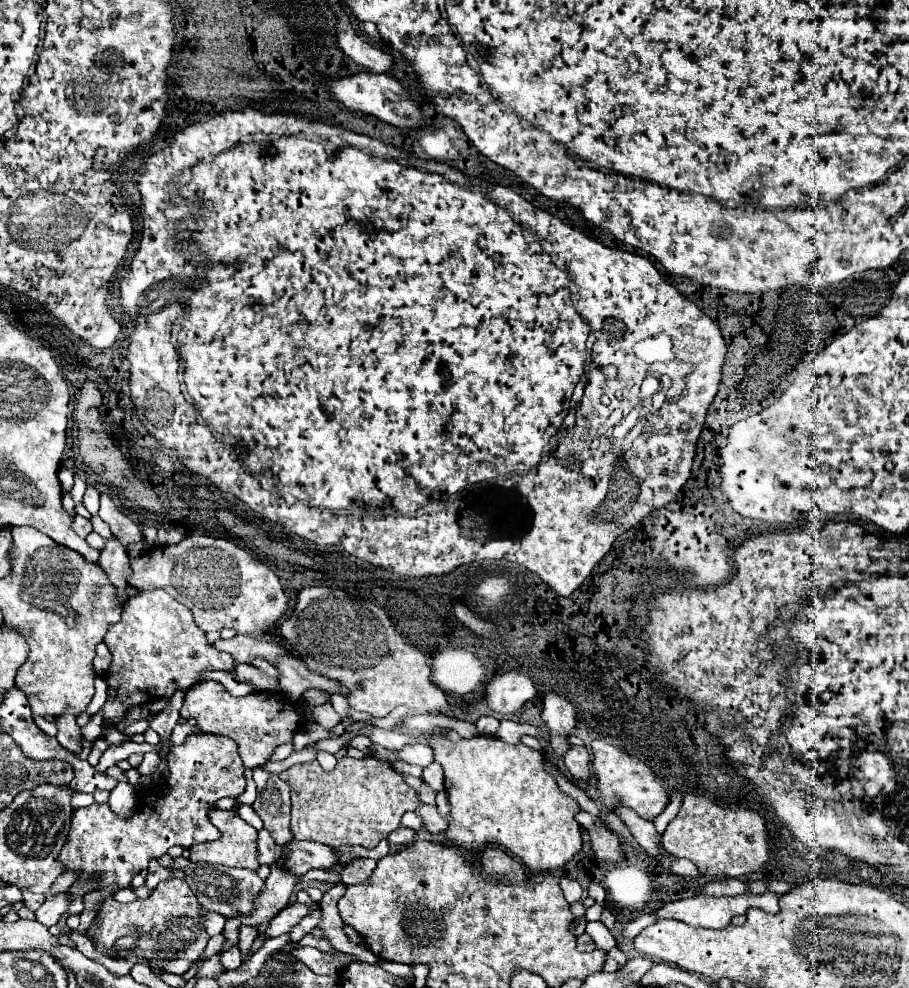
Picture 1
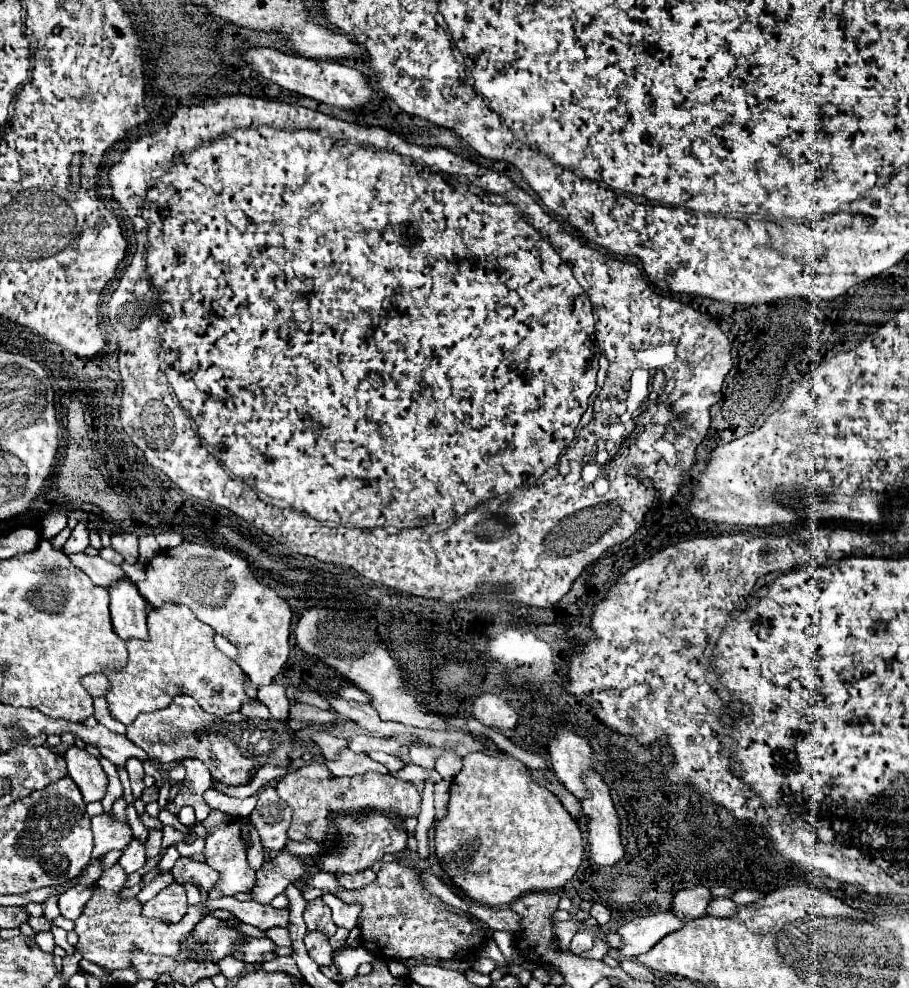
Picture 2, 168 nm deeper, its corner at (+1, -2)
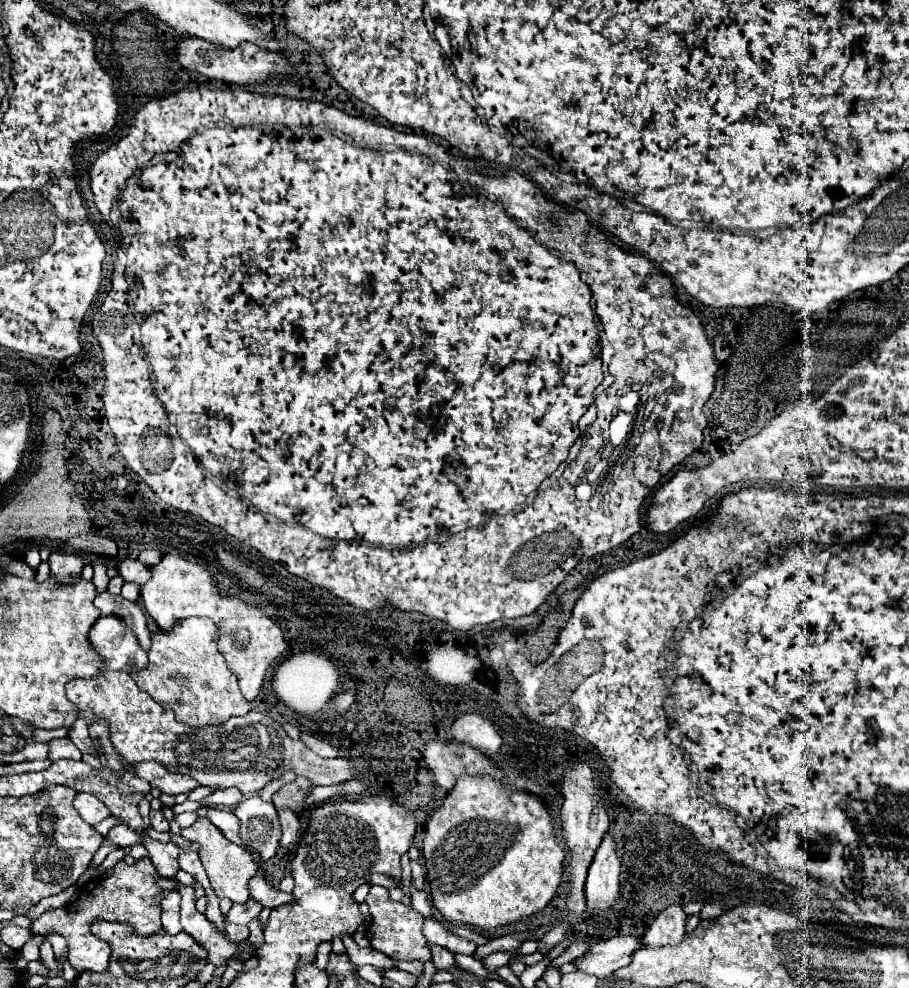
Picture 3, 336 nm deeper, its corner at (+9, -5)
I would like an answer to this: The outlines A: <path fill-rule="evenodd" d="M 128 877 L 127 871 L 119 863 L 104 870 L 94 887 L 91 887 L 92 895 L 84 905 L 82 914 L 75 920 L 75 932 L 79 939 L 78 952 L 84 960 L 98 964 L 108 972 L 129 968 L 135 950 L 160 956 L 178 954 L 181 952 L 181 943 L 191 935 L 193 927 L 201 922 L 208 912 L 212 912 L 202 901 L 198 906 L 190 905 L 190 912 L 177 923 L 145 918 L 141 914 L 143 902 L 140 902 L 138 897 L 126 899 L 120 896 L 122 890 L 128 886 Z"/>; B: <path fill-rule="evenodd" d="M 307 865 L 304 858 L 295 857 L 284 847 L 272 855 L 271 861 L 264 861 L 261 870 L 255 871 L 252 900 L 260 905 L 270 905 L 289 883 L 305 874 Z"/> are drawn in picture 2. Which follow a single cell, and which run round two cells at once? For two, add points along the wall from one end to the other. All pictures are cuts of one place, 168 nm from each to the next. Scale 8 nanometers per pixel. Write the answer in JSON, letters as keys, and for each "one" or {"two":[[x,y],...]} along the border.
{"A":"one","B":"one"}

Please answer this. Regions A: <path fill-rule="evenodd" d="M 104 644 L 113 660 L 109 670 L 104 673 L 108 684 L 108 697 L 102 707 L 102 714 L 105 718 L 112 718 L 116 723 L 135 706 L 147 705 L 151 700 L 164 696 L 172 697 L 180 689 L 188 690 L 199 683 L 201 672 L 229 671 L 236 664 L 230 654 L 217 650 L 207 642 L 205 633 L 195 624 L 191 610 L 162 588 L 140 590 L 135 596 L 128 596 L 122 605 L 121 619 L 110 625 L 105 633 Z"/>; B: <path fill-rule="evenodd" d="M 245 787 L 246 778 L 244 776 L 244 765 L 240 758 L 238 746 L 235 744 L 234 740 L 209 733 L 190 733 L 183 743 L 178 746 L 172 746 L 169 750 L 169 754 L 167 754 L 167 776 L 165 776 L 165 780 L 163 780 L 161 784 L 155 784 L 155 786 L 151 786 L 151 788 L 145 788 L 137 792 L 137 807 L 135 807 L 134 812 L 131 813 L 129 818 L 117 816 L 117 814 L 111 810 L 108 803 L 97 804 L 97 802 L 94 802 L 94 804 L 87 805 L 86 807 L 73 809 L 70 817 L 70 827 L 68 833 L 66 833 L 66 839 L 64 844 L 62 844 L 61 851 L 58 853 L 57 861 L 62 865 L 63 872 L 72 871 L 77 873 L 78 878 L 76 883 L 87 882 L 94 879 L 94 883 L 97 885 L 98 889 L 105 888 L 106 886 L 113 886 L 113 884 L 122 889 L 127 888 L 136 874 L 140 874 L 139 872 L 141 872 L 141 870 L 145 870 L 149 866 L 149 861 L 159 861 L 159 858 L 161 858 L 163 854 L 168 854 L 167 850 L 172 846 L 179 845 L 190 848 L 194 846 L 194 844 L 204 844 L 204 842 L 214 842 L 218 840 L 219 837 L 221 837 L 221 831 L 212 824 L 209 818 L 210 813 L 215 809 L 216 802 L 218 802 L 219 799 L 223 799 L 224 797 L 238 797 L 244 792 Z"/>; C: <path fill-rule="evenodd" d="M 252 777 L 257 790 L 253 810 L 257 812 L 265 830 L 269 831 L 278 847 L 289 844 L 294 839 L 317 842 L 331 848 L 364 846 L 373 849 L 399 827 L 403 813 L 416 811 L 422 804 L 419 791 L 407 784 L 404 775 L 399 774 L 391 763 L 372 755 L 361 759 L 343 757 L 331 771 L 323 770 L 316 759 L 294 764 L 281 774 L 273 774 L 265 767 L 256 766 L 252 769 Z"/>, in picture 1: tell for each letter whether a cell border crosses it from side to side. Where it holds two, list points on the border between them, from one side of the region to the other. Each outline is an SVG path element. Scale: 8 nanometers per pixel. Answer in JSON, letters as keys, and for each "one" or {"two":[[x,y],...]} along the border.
{"A":"one","B":"one","C":{"two":[[277,775],[289,787],[291,807],[289,811],[289,831],[294,838]]}}

